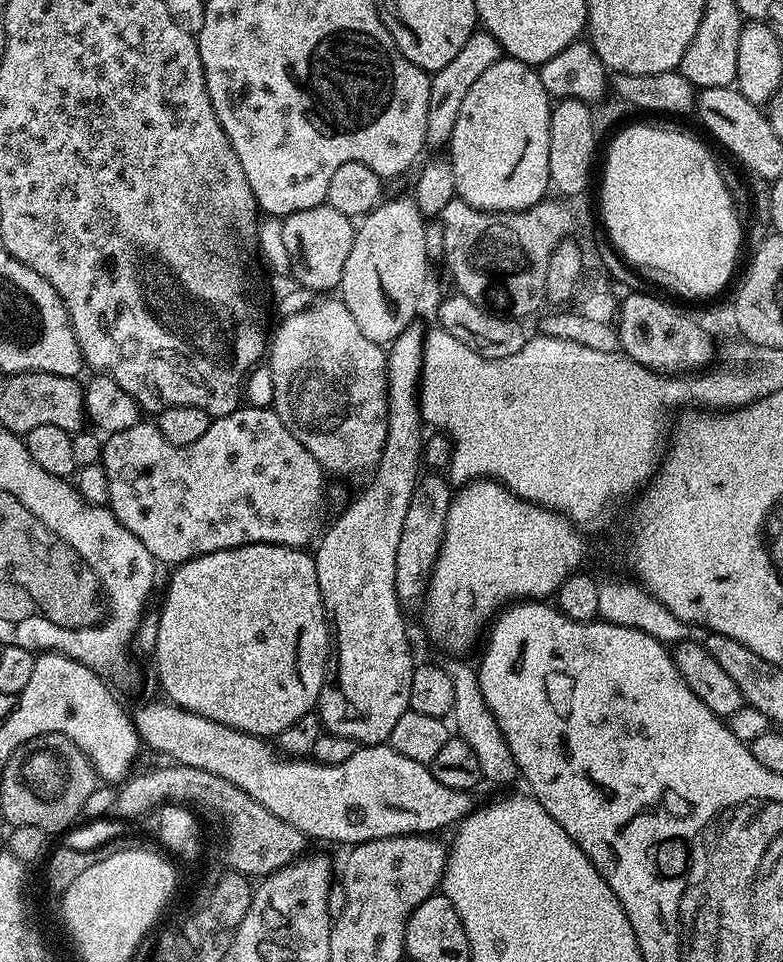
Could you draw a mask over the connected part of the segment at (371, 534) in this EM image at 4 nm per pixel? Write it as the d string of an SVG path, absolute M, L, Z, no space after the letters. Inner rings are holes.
M413 322L387 345L388 429L382 458L376 471L371 473L370 479L363 485L365 488L357 494L356 501L333 524L331 521L327 525L326 531L315 545L316 552L314 551L318 590L322 594L324 617L328 620L330 637L328 673L324 676L324 685L320 691L318 715L324 732L338 734L338 738L350 738L358 746L387 742L398 718L402 718L402 714L410 710L408 703L410 682L414 678L414 661L412 644L408 641L408 628L404 625L405 613L400 599L396 597L394 566L398 538L402 538L402 522L416 489L416 481L422 475L421 452L426 432L420 414L420 375L424 365L425 335L425 329L420 329L419 323Z

